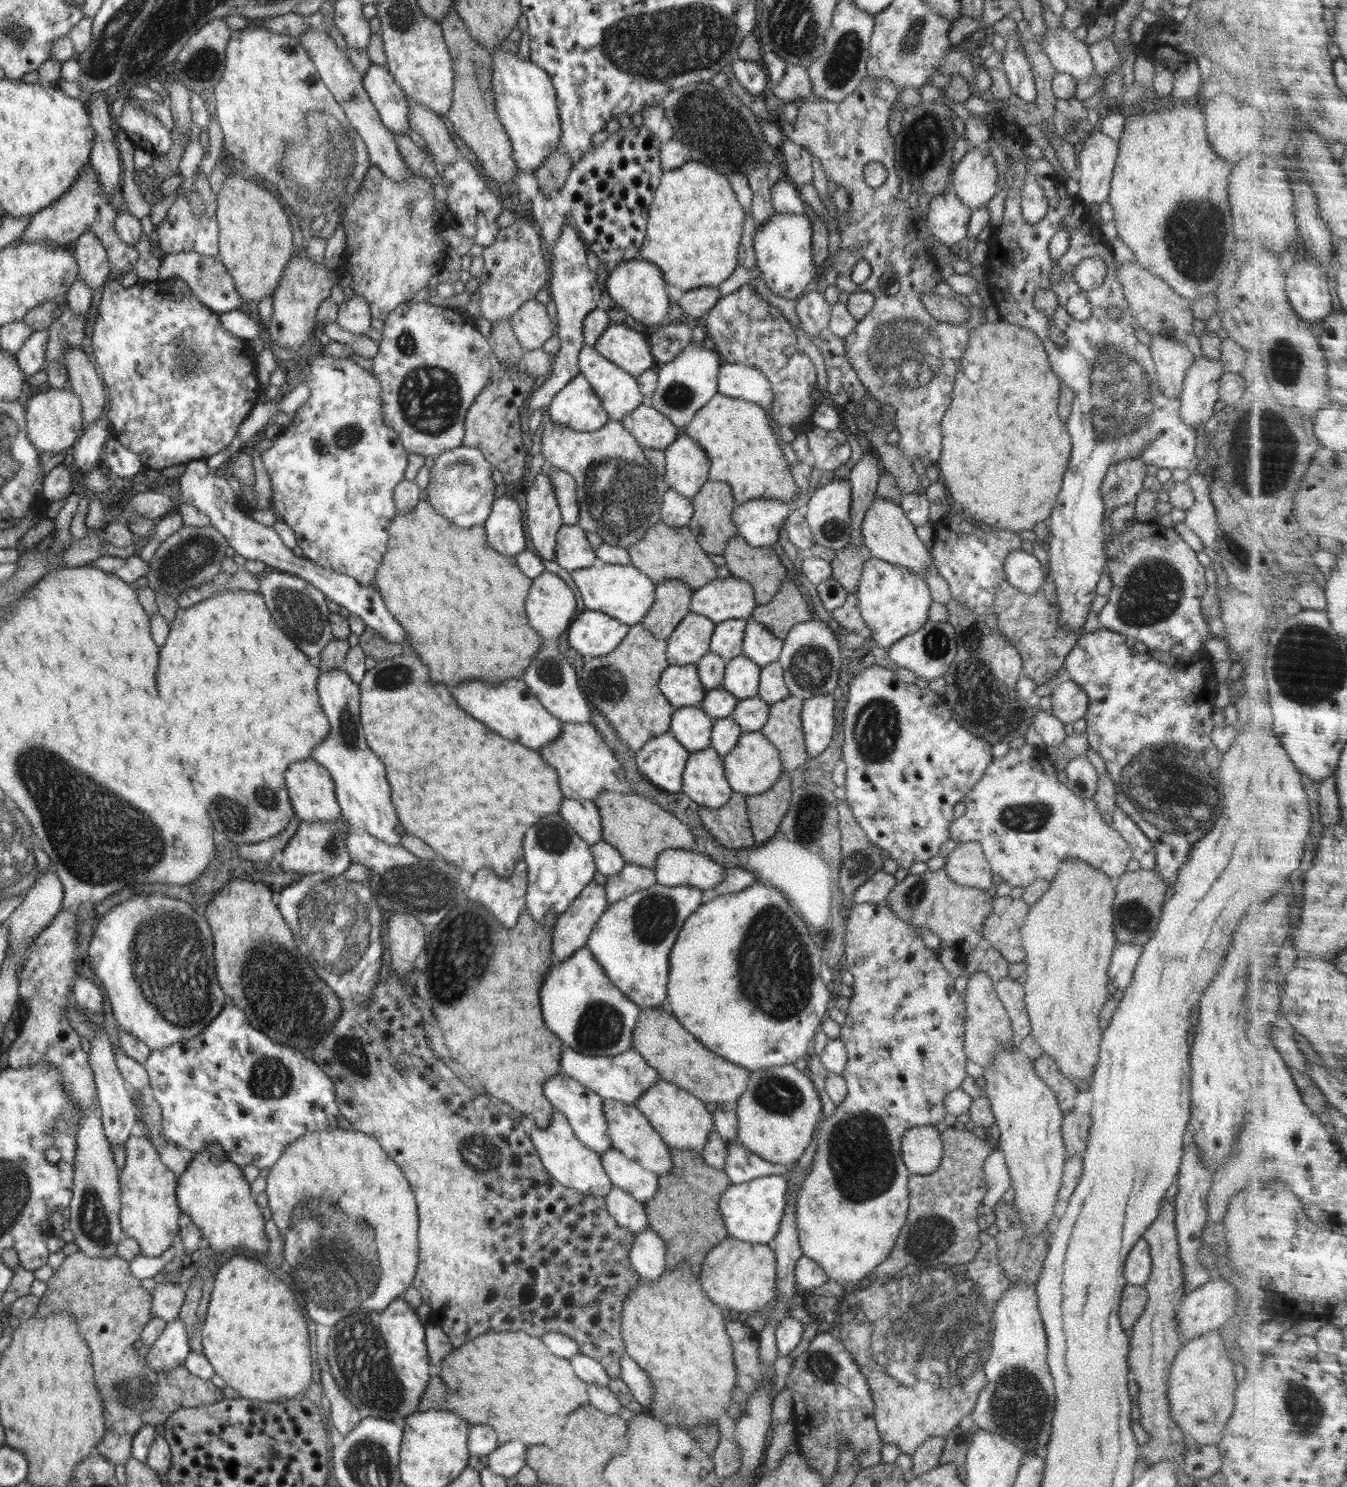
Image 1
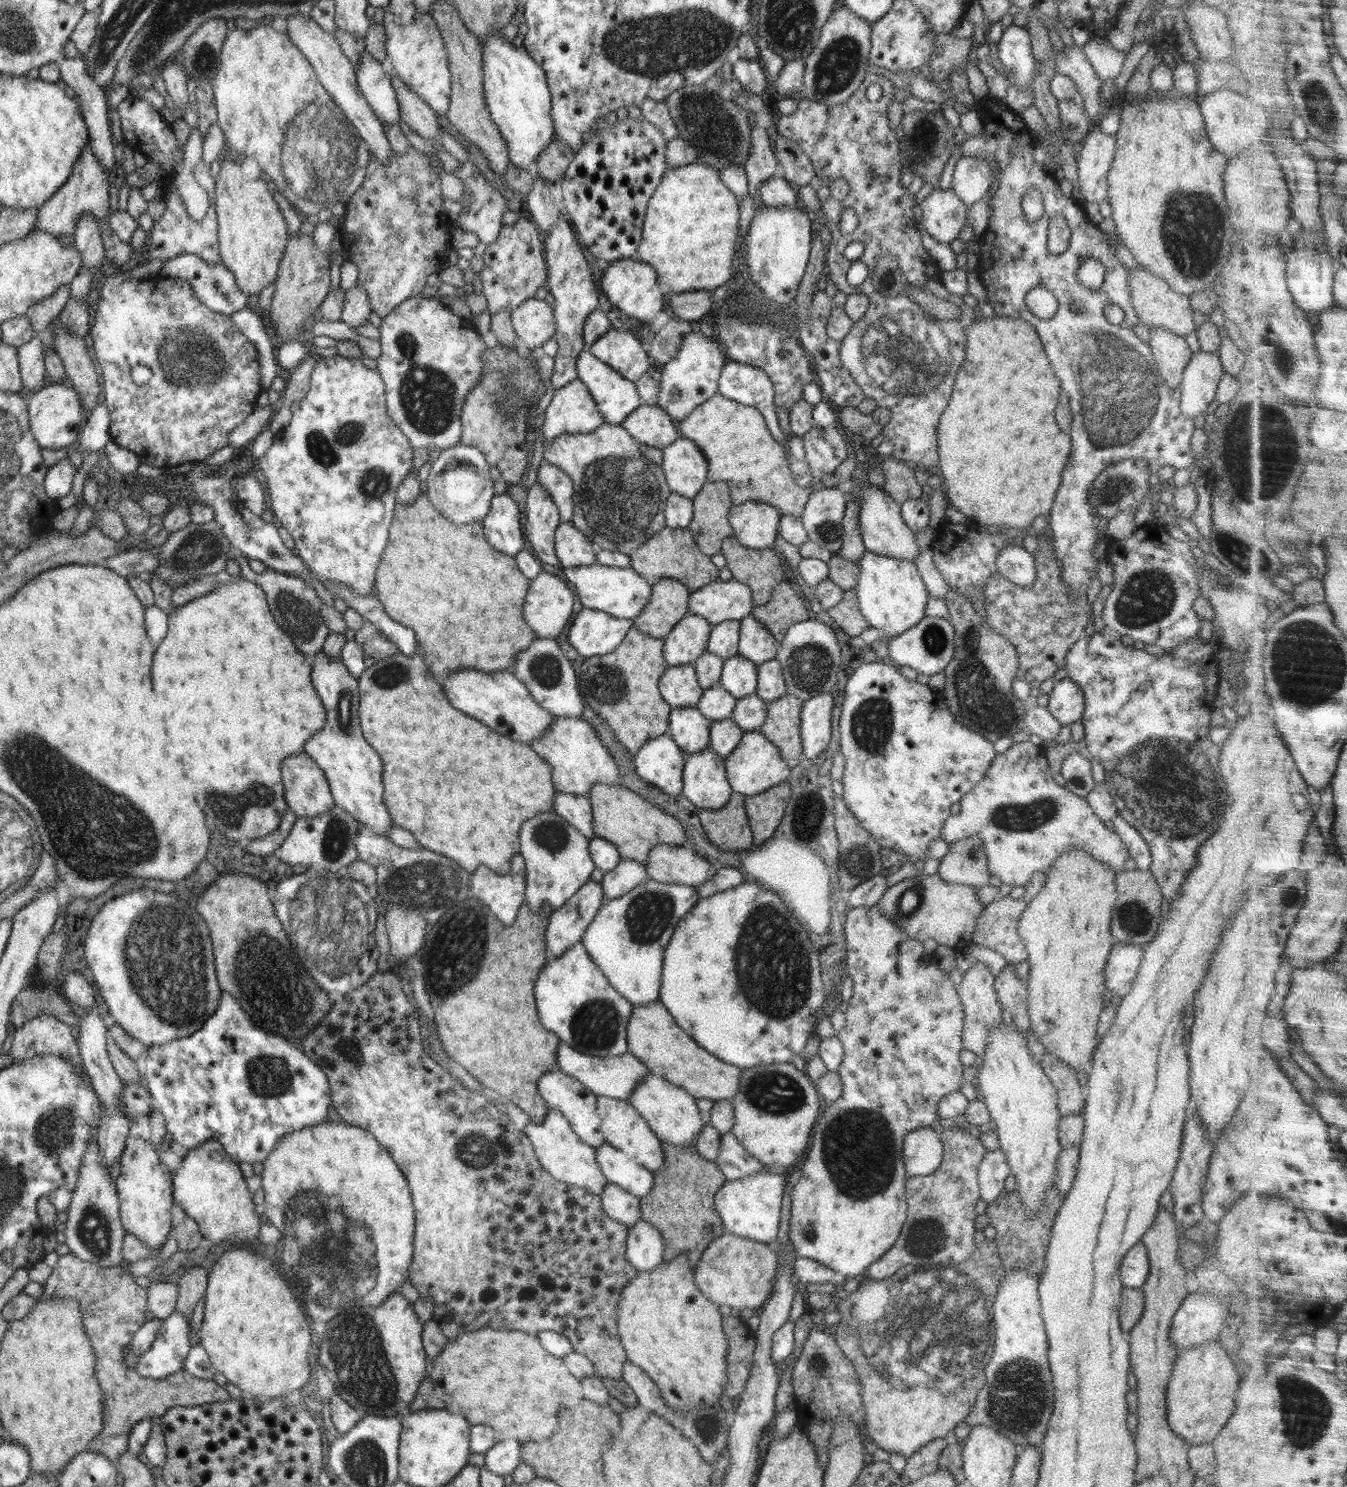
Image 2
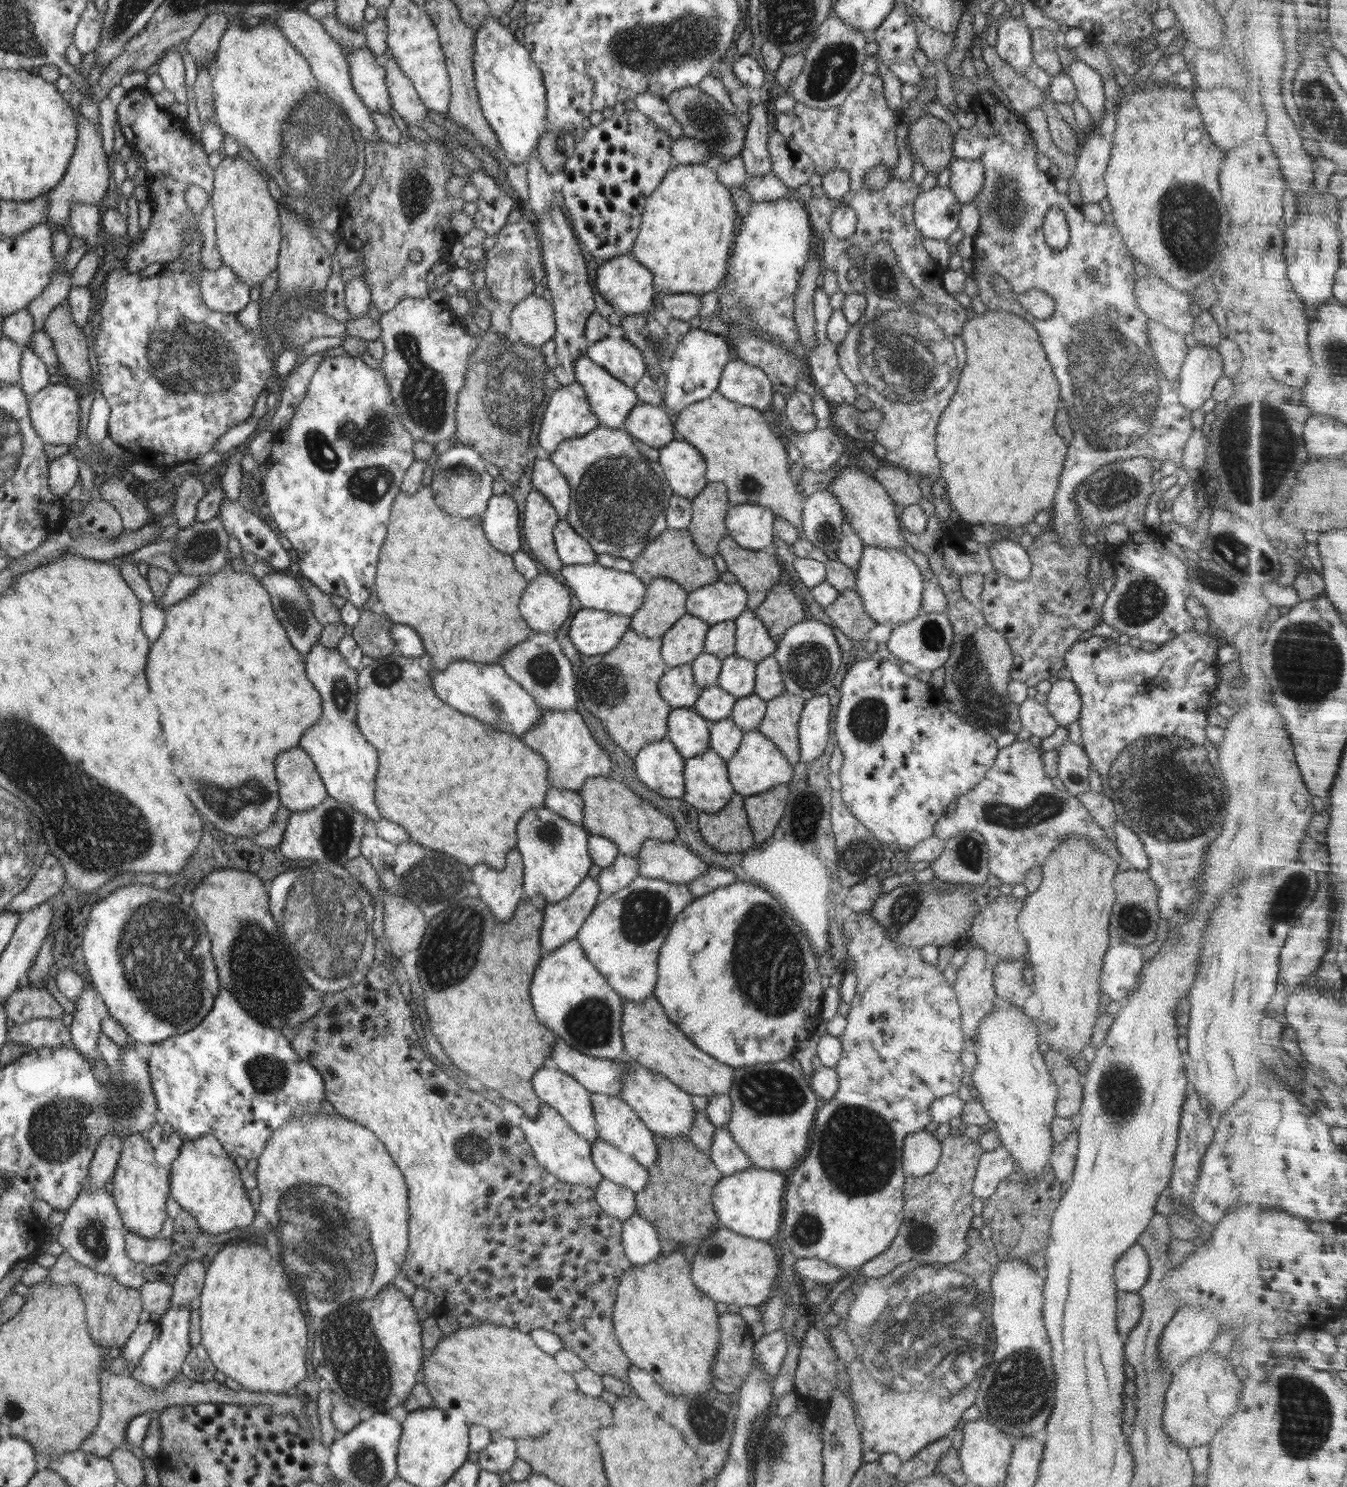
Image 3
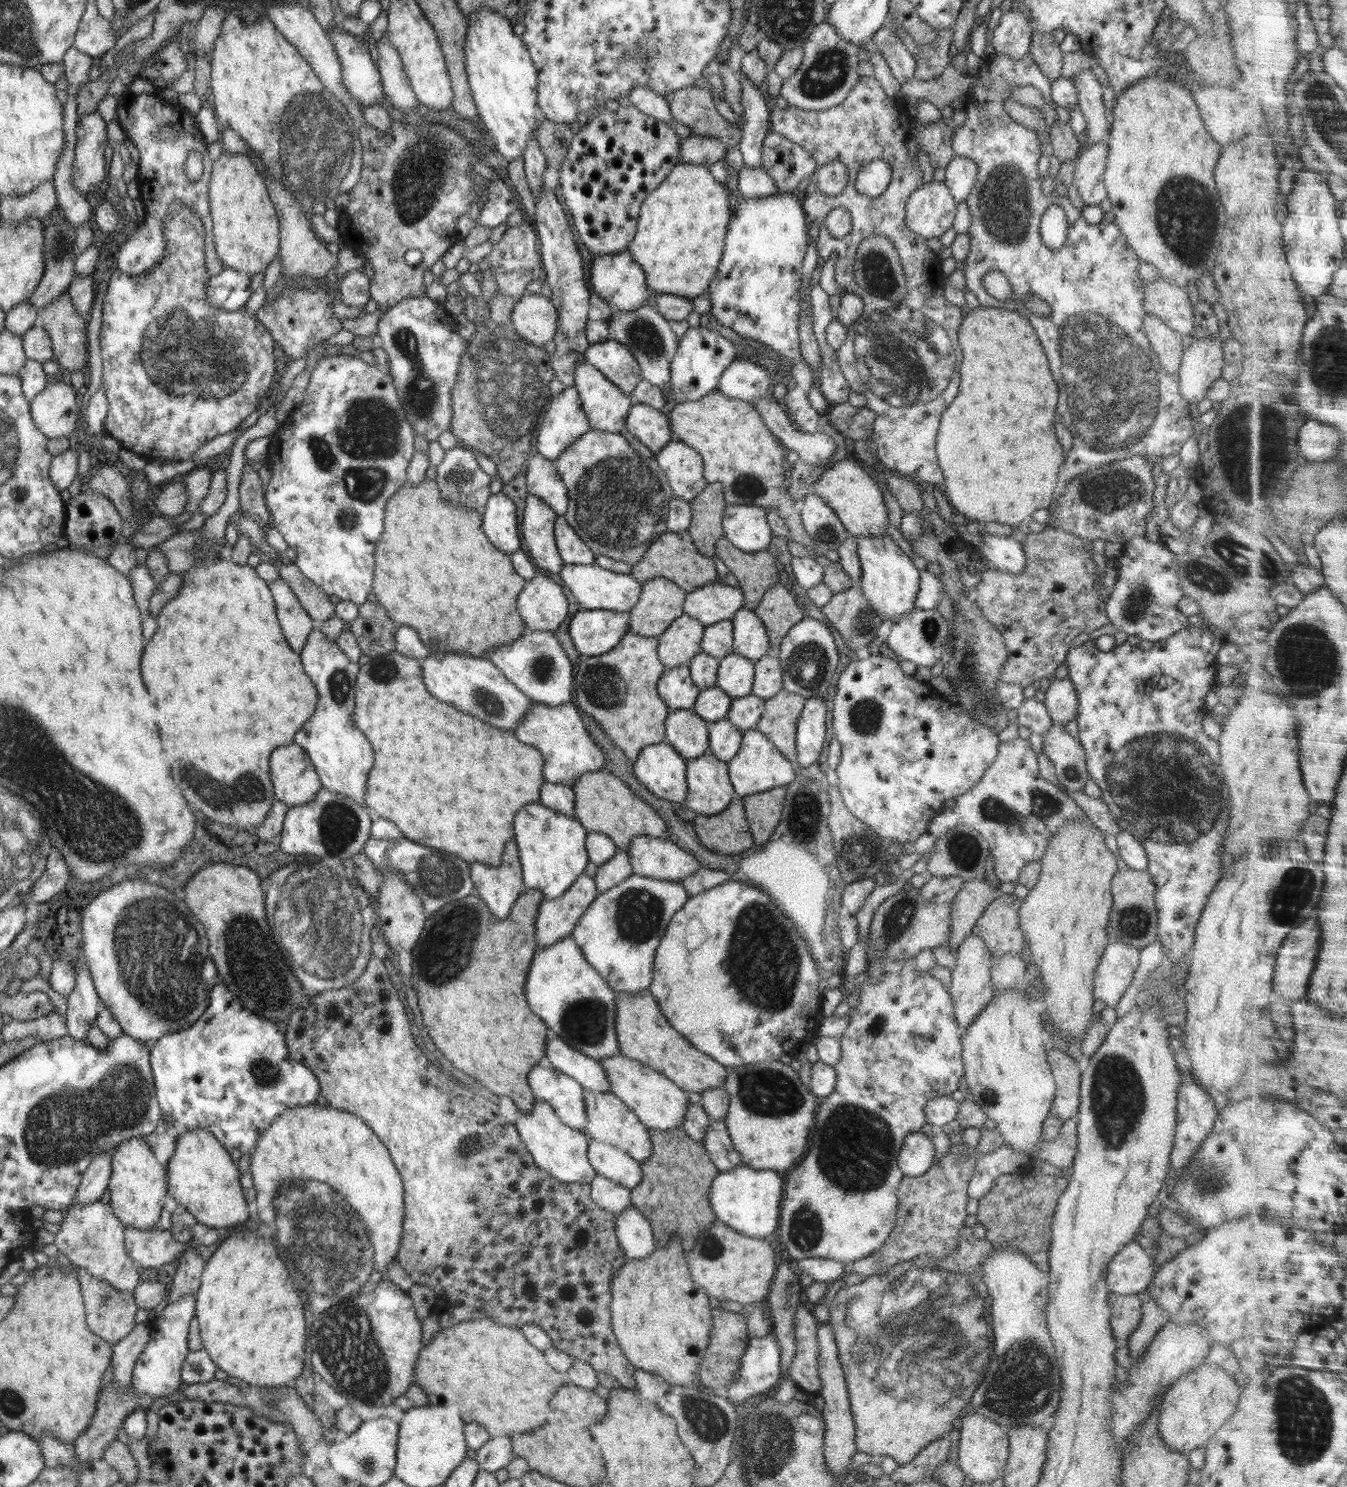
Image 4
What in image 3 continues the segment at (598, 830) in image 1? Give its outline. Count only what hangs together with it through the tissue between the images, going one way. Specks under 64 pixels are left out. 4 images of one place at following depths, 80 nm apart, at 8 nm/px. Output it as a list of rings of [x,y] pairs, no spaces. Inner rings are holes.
[[[550,787],[545,794],[544,807],[552,809],[556,814],[563,816],[583,828],[584,801],[581,796],[568,789]]]

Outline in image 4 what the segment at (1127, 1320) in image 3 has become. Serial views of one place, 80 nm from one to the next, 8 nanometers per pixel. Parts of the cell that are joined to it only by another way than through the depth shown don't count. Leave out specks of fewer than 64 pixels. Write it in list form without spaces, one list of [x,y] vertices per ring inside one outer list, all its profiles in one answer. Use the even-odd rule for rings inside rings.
[[[1109,1294],[1111,1329],[1115,1340],[1123,1345],[1129,1342],[1129,1336],[1140,1324],[1142,1303],[1141,1294]]]

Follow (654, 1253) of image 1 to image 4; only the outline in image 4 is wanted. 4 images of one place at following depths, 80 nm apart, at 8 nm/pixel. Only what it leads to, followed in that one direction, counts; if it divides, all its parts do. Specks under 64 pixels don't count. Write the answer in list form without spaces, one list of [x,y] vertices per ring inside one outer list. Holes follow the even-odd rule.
[[[633,1206],[615,1216],[615,1231],[628,1260],[644,1258],[657,1246],[651,1224]]]

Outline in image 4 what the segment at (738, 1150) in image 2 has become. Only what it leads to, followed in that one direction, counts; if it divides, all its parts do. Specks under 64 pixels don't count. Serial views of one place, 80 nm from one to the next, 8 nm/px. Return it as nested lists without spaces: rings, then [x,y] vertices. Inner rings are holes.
[[[712,1121],[703,1136],[702,1145],[710,1160],[719,1171],[727,1171],[742,1165],[740,1154],[735,1150],[725,1121]]]

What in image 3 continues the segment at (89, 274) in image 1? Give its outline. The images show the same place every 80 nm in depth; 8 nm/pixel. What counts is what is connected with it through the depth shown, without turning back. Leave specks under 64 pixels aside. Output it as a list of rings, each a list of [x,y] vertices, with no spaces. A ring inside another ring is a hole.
[[[76,204],[71,209],[69,224],[73,228],[72,236],[81,238],[87,244],[87,252],[92,252],[93,246],[98,244],[97,234],[101,225],[101,210],[88,204]]]

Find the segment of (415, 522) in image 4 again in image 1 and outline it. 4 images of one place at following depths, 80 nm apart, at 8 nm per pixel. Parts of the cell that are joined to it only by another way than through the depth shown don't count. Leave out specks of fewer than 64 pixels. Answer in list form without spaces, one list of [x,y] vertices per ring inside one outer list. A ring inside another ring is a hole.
[[[419,500],[418,504],[412,510],[404,514],[396,513],[391,525],[389,526],[389,543],[386,552],[383,554],[379,570],[375,574],[375,585],[377,591],[381,594],[386,608],[390,614],[401,624],[401,627],[408,633],[410,647],[419,655],[424,665],[428,666],[430,678],[452,686],[458,684],[460,680],[488,680],[490,684],[498,684],[506,679],[522,679],[525,668],[528,668],[532,656],[536,654],[536,650],[542,646],[542,638],[530,628],[528,618],[525,611],[526,596],[528,596],[529,588],[532,586],[532,579],[528,578],[518,568],[515,557],[509,557],[500,554],[494,550],[488,543],[483,525],[471,526],[472,528],[460,528],[446,517],[434,510],[434,507],[424,500]]]

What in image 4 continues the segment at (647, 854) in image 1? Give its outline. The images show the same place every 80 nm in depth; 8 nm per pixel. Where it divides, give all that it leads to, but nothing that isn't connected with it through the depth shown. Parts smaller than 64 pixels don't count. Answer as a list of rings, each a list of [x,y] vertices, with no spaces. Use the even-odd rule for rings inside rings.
[[[602,768],[596,772],[584,773],[572,787],[575,794],[574,817],[577,821],[587,831],[608,836],[620,850],[627,852],[635,836],[668,838],[666,822],[660,815],[611,772]]]

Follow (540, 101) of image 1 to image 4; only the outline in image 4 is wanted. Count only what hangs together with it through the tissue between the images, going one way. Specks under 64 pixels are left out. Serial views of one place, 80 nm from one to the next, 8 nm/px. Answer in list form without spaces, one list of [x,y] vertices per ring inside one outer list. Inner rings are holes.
[[[480,7],[468,18],[465,38],[468,84],[479,118],[494,139],[505,161],[523,156],[530,135],[543,119],[537,103],[538,71],[520,36],[512,31],[508,17],[500,17],[488,7]]]

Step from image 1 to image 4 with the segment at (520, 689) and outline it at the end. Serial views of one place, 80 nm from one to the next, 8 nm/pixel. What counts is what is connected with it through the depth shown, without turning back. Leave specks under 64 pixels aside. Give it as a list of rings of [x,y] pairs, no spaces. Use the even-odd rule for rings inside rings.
[[[454,651],[434,652],[432,655],[425,655],[421,669],[424,684],[432,696],[450,702],[454,708],[468,712],[496,728],[513,732],[519,720],[527,715],[534,703],[531,698],[516,688],[515,684],[506,680],[493,662],[483,656],[471,657],[466,654],[456,654]]]

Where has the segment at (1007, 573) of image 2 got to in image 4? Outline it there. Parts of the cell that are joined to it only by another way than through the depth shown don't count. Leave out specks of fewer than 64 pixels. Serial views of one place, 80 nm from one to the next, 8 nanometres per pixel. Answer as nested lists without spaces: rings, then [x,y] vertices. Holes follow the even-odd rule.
[[[982,531],[982,546],[978,550],[996,569],[1015,575],[1025,571],[1026,555],[1023,546],[1011,536],[994,536]]]

